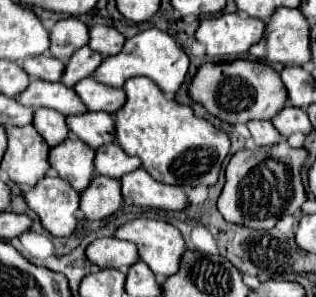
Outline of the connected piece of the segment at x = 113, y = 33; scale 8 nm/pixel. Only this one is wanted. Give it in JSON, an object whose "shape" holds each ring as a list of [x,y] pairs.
{"shape":[[[106,25],[90,27],[88,47],[92,47],[92,51],[96,51],[96,53],[100,53],[104,57],[120,53],[124,43],[126,43],[126,37],[122,33],[118,33],[114,27],[106,27]]]}

